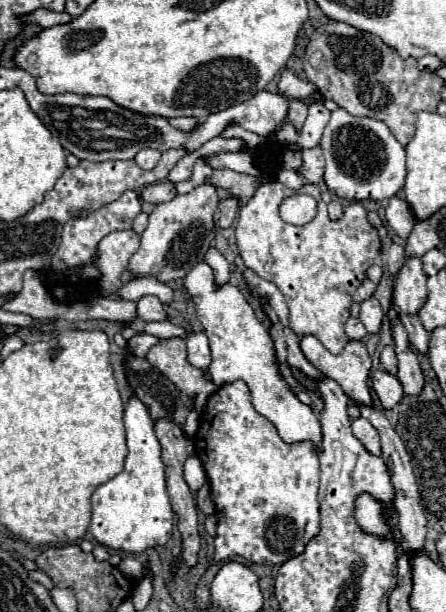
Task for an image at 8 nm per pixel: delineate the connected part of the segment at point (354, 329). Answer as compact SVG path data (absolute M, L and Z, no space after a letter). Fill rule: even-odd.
M350 317L346 321L346 337L348 339L362 339L366 335L366 327L360 323L360 319Z

